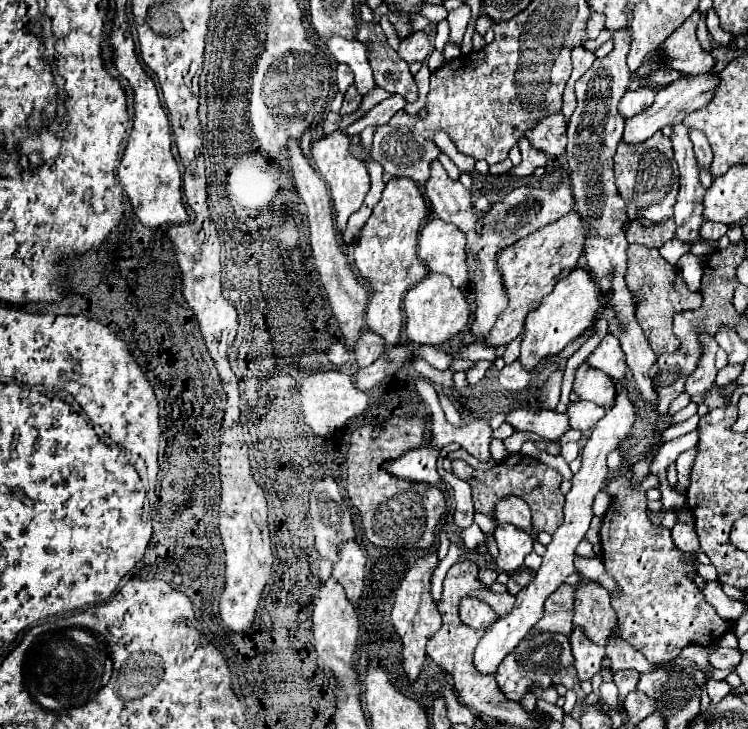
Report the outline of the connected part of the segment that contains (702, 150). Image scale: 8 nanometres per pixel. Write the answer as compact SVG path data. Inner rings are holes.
M692 129L692 131L690 131L690 141L692 141L692 145L694 145L694 155L696 155L698 167L700 167L700 169L710 169L712 149L710 149L710 145L708 145L706 135L702 135L702 131L698 131L698 129Z

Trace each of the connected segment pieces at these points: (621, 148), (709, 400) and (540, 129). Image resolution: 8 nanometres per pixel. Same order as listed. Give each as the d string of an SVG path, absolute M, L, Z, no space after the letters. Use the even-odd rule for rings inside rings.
M662 131L654 133L640 145L626 145L620 141L614 155L614 175L620 197L628 203L628 219L640 219L642 223L668 221L672 217L672 207L678 195L678 165L672 161L674 151L670 139Z
M712 385L712 389L704 395L704 403L706 403L710 409L714 409L714 407L724 407L724 405L726 405L726 399L724 399L724 395L720 393L720 389L722 389L722 387Z
M554 113L542 119L534 129L526 131L526 137L536 149L546 151L548 155L560 157L566 153L566 121L564 113Z

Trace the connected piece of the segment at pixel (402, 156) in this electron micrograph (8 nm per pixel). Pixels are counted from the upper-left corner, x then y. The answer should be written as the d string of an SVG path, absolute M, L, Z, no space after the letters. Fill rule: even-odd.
M382 125L374 133L372 157L378 163L382 163L386 175L390 175L390 177L410 177L410 179L418 181L420 185L424 185L426 179L430 179L430 163L436 161L440 153L442 151L438 149L438 145L434 141L428 141L420 135L414 135L408 127Z

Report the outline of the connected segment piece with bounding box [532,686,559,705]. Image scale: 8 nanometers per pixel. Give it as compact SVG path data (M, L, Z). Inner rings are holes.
M551 686L548 689L540 690L538 687L534 687L532 689L533 693L536 695L537 698L541 698L546 702L555 705L559 695L555 689L555 687Z

